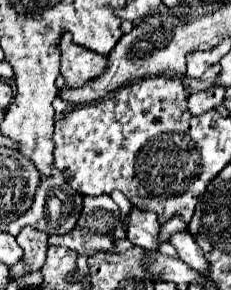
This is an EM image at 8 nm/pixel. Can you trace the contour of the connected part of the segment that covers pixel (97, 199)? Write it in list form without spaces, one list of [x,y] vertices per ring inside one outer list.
[[[85,196],[83,210],[69,234],[49,236],[49,244],[65,246],[77,254],[93,256],[97,252],[111,252],[115,248],[115,226],[119,222],[119,208],[111,196]]]

